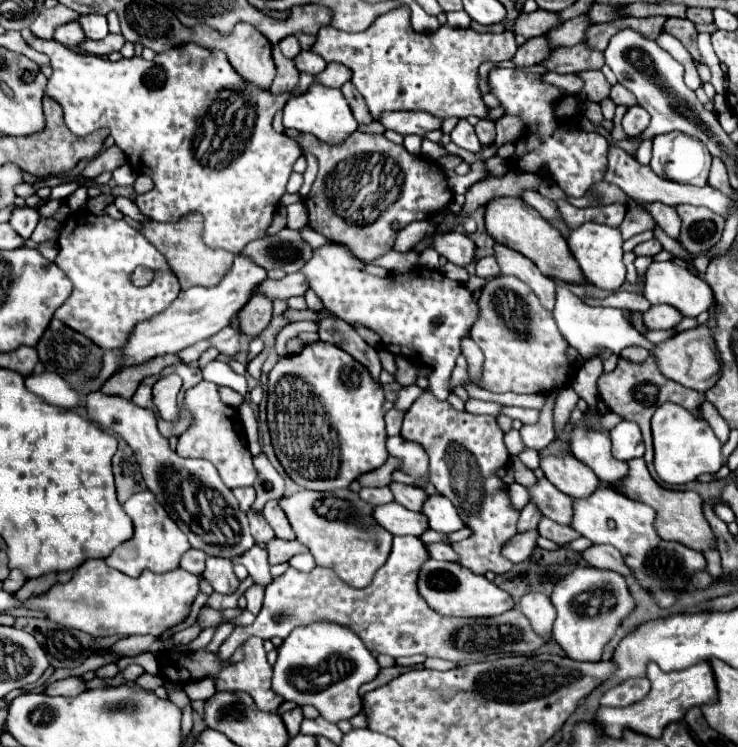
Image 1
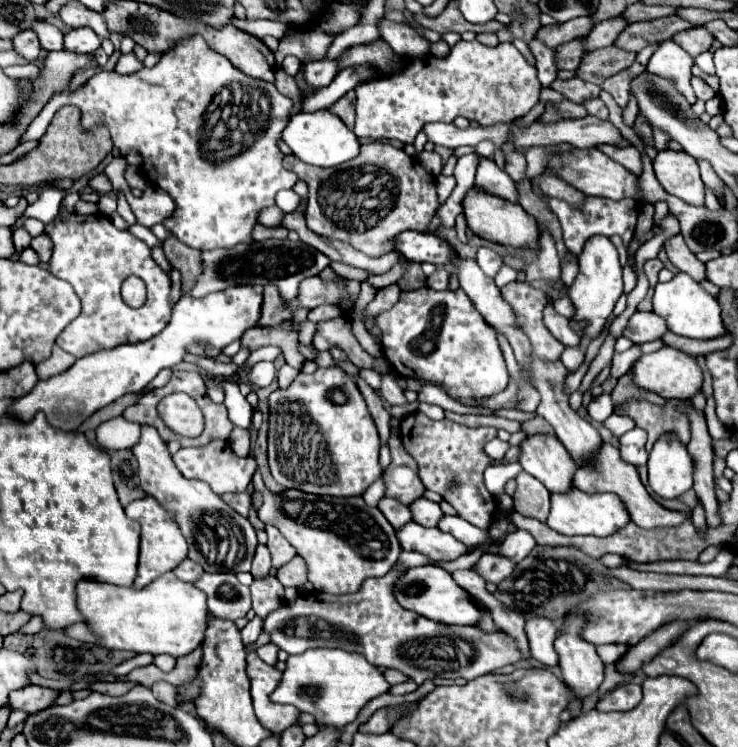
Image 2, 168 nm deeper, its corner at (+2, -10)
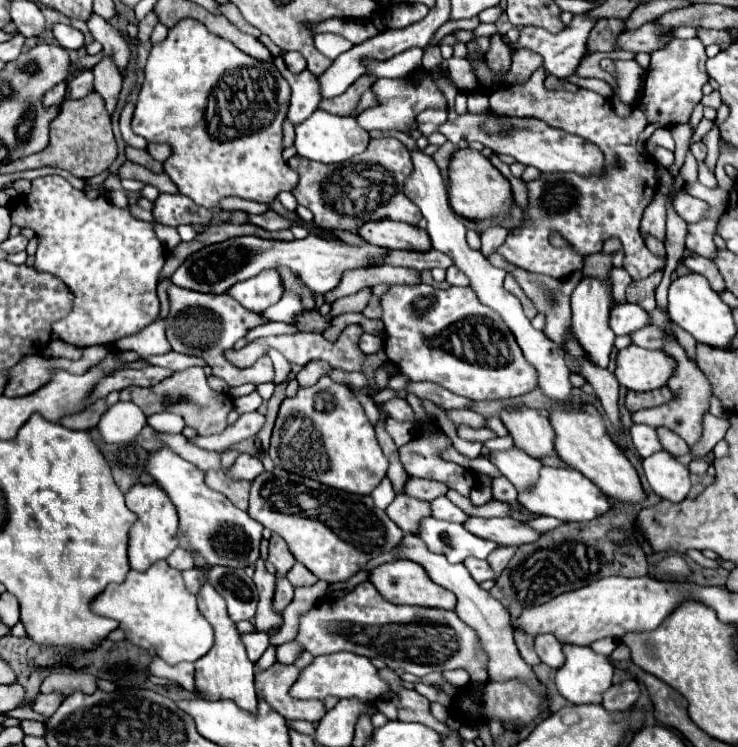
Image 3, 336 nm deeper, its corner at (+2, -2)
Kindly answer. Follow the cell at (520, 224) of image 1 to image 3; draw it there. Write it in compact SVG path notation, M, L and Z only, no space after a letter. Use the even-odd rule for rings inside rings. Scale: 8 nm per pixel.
M472 148L456 150L448 166L448 202L458 216L468 220L486 220L492 216L506 216L512 206L510 182L490 164L490 160Z

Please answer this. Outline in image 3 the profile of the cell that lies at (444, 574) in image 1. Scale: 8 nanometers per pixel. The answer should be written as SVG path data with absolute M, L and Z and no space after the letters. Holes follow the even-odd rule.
M396 560L396 562L386 562L376 566L368 580L374 584L374 588L392 604L410 604L410 606L426 606L426 608L444 608L444 610L454 610L456 604L456 596L434 584L428 576L424 568L418 568L418 564L410 562L410 560Z

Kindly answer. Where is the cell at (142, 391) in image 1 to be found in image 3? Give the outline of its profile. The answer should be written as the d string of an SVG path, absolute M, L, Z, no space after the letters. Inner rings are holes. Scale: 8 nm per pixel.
M200 366L188 368L184 372L176 372L170 376L170 380L162 380L156 386L150 388L140 388L140 386L128 386L120 390L120 400L122 402L134 402L146 416L156 414L156 412L174 412L180 414L186 420L186 426L192 426L198 430L200 436L210 436L210 434L220 434L226 428L226 416L234 408L234 400L226 392L216 392L208 386L206 374Z

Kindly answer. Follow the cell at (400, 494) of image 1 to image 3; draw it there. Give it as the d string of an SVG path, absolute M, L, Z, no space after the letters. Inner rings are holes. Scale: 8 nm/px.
M440 496L438 500L430 502L432 506L432 516L440 520L450 520L450 522L460 522L464 524L468 520L468 514L464 514L456 504L452 504L446 496Z

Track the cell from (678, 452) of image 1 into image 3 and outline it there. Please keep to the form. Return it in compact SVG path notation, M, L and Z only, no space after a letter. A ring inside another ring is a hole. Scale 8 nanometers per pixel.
M666 450L642 460L650 488L668 502L680 502L690 492L690 472Z

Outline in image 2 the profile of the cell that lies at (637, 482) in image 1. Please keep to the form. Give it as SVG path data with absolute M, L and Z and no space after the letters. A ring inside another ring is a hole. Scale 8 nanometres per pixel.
M602 444L598 456L596 456L596 462L590 466L590 468L578 468L576 474L574 474L574 484L576 488L580 488L582 492L586 494L596 494L596 492L612 492L612 494L618 494L628 512L630 512L630 518L636 526L644 528L644 530L650 530L650 528L668 528L668 526L680 526L688 514L686 512L674 512L674 510L666 510L664 506L660 506L650 494L648 490L644 488L644 484L640 482L640 476L638 476L638 470L630 464L626 464L620 456L618 456L618 448L610 446L610 444Z

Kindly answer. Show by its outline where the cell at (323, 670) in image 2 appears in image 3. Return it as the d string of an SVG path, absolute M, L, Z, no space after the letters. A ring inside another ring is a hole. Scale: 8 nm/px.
M338 652L338 654L326 654L314 658L314 662L302 670L300 680L292 686L294 698L316 698L324 700L328 696L336 698L358 698L358 700L376 700L382 694L388 692L388 684L380 680L376 666L358 654L352 652Z

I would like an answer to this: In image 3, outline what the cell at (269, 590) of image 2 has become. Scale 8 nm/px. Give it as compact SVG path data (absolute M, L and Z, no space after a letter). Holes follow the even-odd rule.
M276 578L276 594L274 594L274 606L282 612L294 598L294 586L286 578Z

